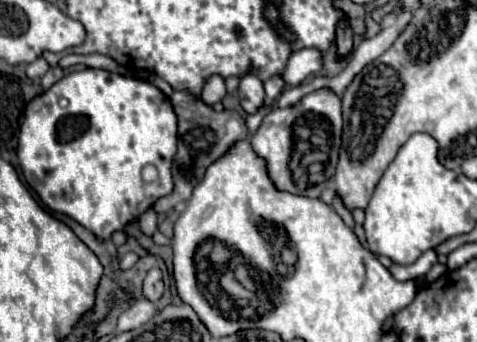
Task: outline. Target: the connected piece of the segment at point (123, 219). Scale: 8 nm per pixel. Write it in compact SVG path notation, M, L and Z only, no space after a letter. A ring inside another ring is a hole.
M84 69L84 71L74 71L68 73L66 77L62 77L58 83L54 83L48 91L44 91L42 95L34 97L28 107L26 107L26 119L22 123L20 129L20 141L18 141L18 161L22 167L22 173L28 181L28 185L38 193L38 197L42 199L42 203L46 207L50 207L56 213L64 213L72 219L76 219L82 227L94 231L94 235L98 239L108 239L112 237L114 231L124 229L126 223L138 219L146 209L150 209L154 205L156 199L168 195L172 191L172 159L174 159L174 151L176 151L176 125L178 119L174 115L174 109L170 107L170 101L164 97L164 93L160 93L154 85L146 83L146 81L138 81L138 79L130 79L130 77L122 77L118 73L110 73L104 69ZM146 165L154 165L158 169L158 179L152 183L144 183L142 181L142 169Z

